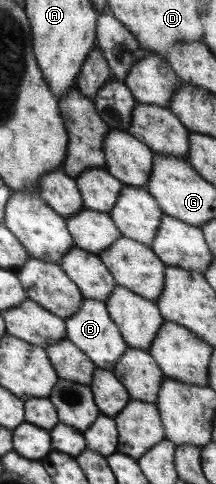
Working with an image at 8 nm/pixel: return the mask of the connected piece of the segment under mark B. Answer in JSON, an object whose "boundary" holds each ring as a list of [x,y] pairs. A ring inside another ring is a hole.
{"boundary":[[[83,299],[78,310],[65,320],[66,339],[89,358],[94,367],[113,371],[117,360],[128,345],[123,341],[117,326],[109,318],[105,304],[96,299]]]}

